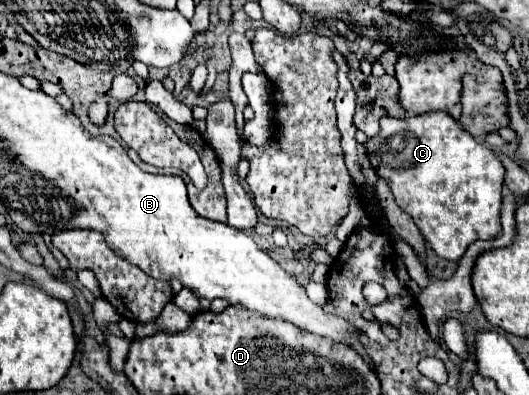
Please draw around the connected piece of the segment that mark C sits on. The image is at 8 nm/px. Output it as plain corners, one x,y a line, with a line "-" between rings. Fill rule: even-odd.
426,112
406,118
380,120
380,132
368,138
366,154
380,178
384,178
394,194
396,204
412,216
414,224
428,240
432,250
444,260
460,260
466,248
476,240
494,240
502,234
500,204
504,166
496,154
478,144
448,112

